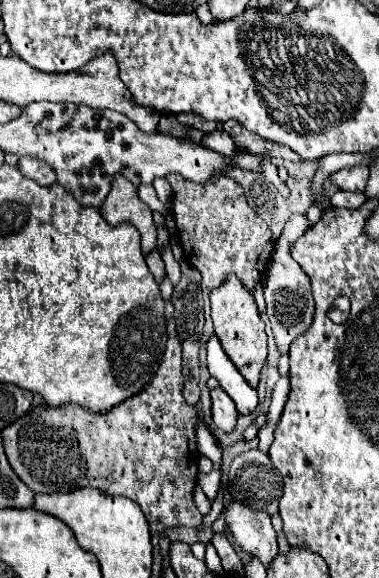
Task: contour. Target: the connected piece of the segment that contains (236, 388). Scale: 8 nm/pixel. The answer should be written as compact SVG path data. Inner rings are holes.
M216 335L206 341L206 365L210 377L218 379L220 387L232 397L240 415L250 415L258 405L256 389L246 383L240 371L232 365L228 355L224 353Z

